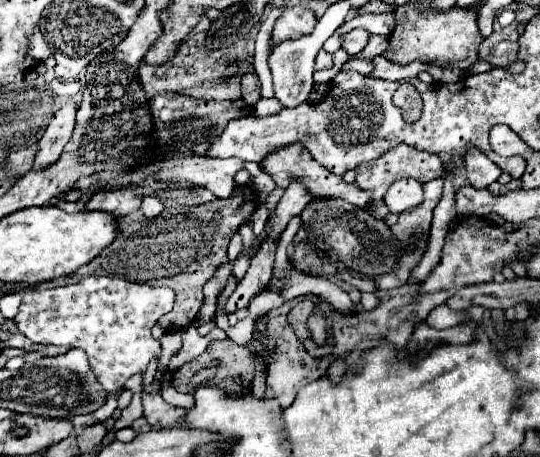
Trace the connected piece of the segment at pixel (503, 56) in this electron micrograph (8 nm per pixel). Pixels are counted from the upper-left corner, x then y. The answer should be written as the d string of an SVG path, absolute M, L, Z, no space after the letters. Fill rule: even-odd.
M494 24L494 32L484 38L484 42L478 48L478 58L482 62L488 62L492 66L504 68L516 60L518 54L518 32L516 26L502 28L500 24ZM494 48L494 50L490 50Z

